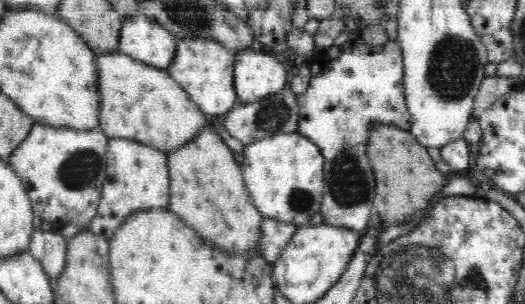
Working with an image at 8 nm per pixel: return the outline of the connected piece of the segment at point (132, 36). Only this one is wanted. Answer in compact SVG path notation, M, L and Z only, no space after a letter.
M125 17L121 26L121 37L117 50L146 65L166 70L174 60L177 42L178 39L173 33L168 32L162 25L148 17Z

